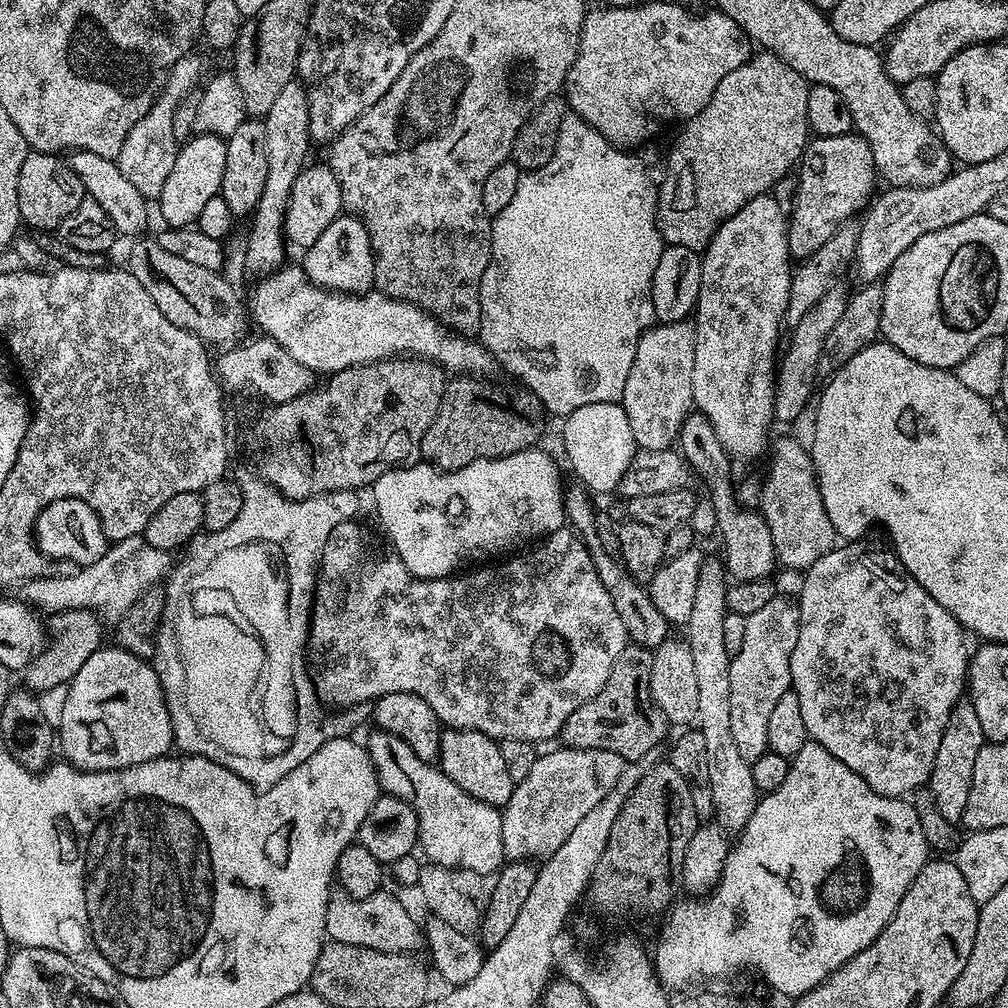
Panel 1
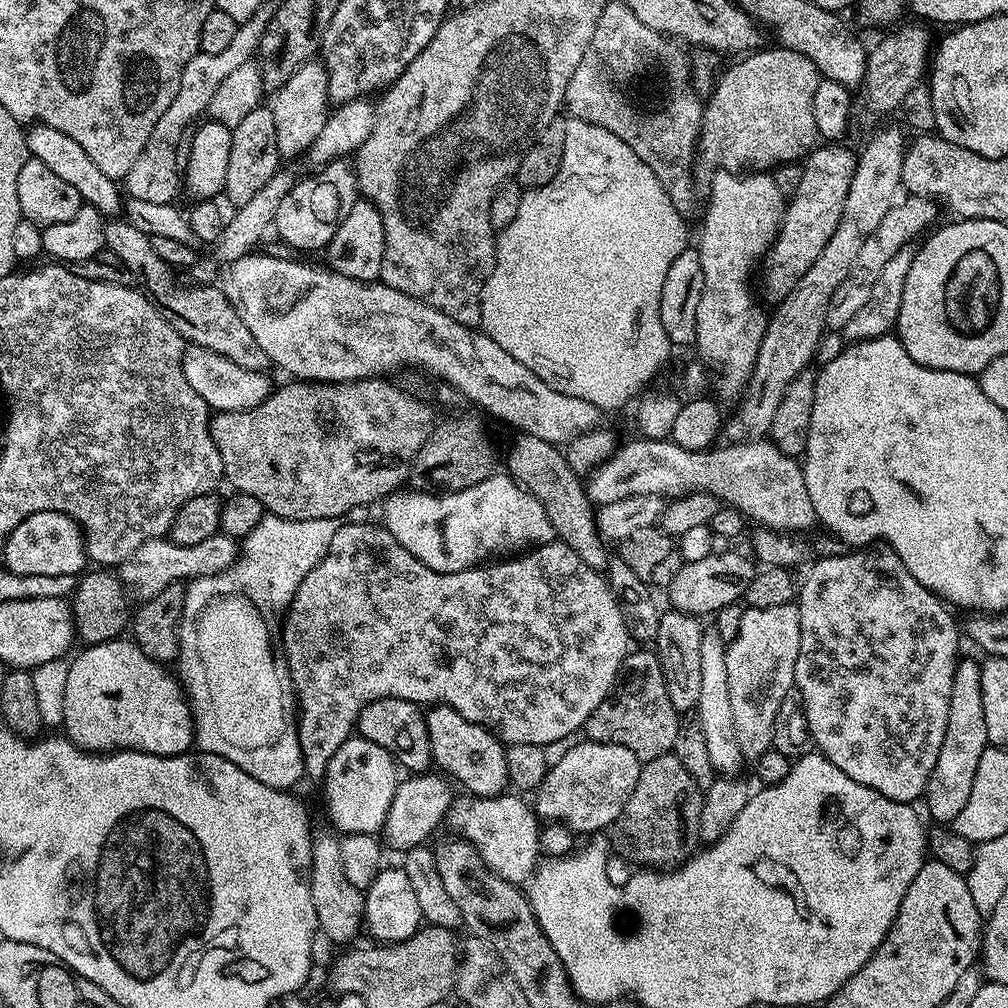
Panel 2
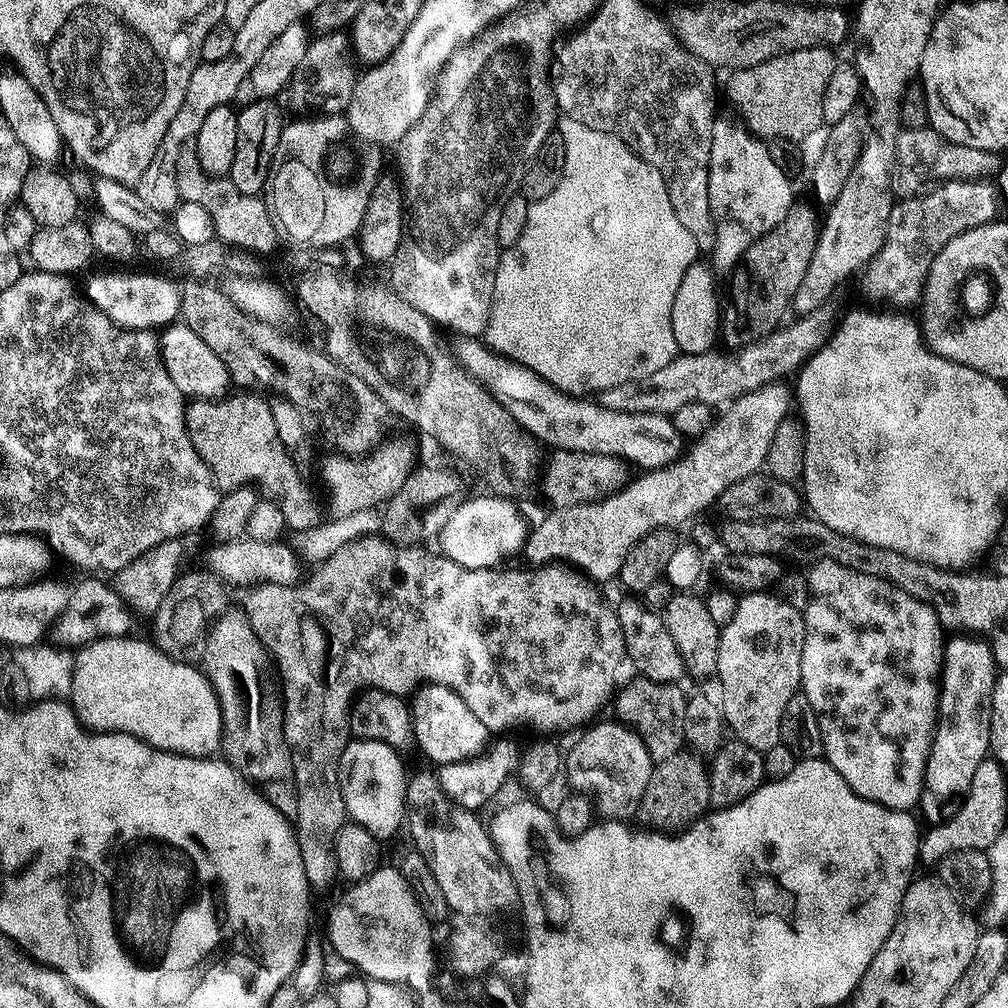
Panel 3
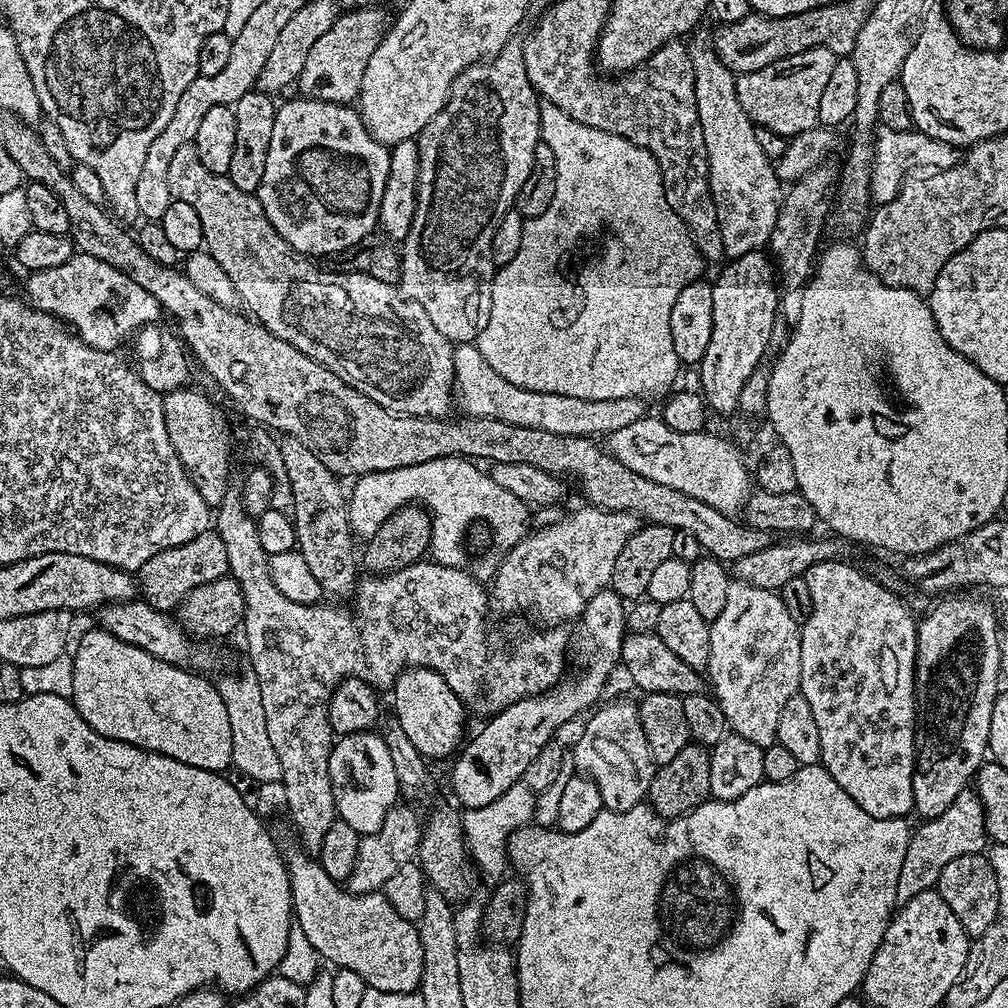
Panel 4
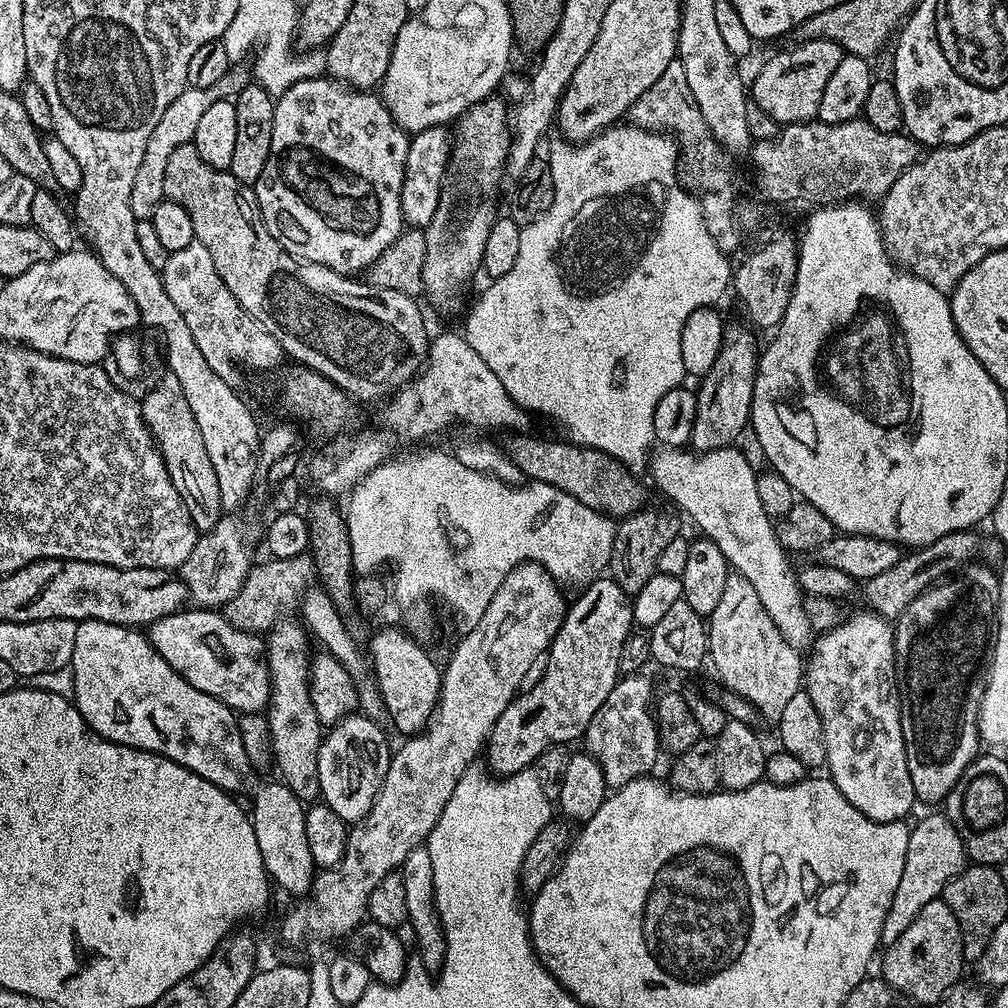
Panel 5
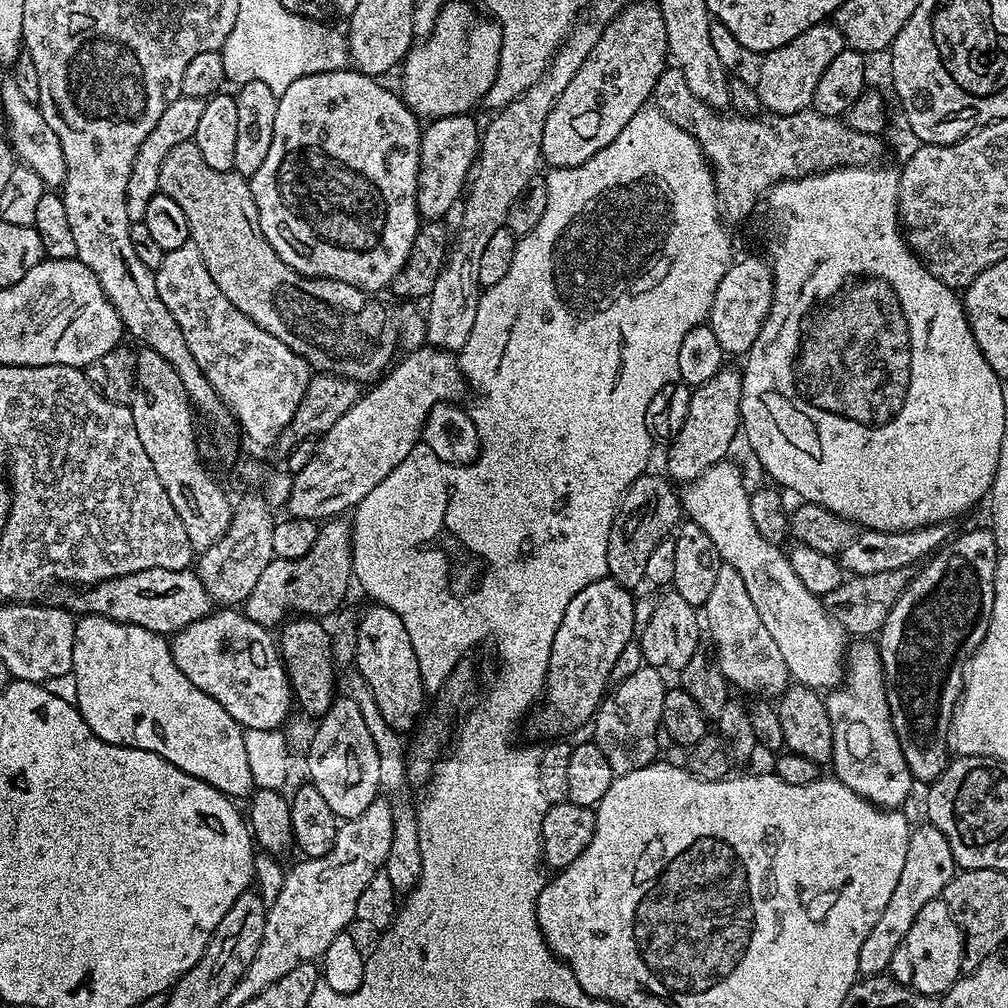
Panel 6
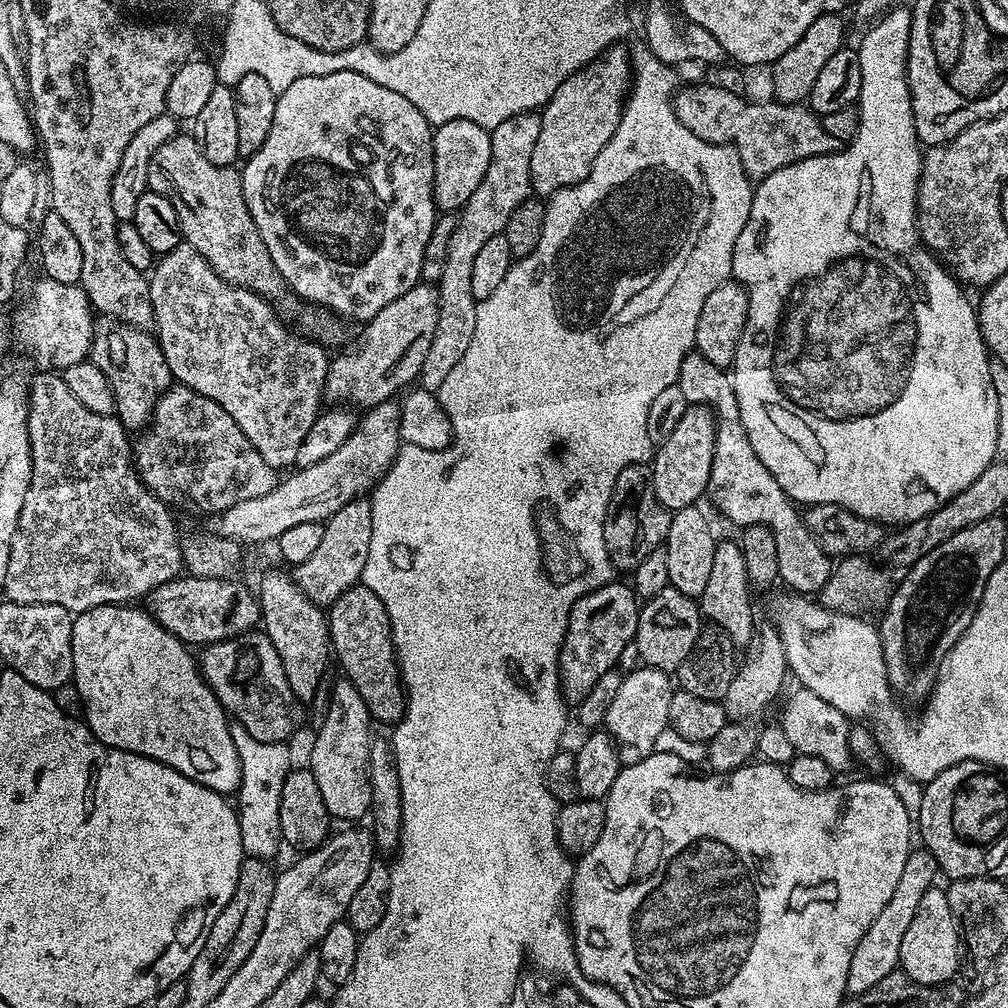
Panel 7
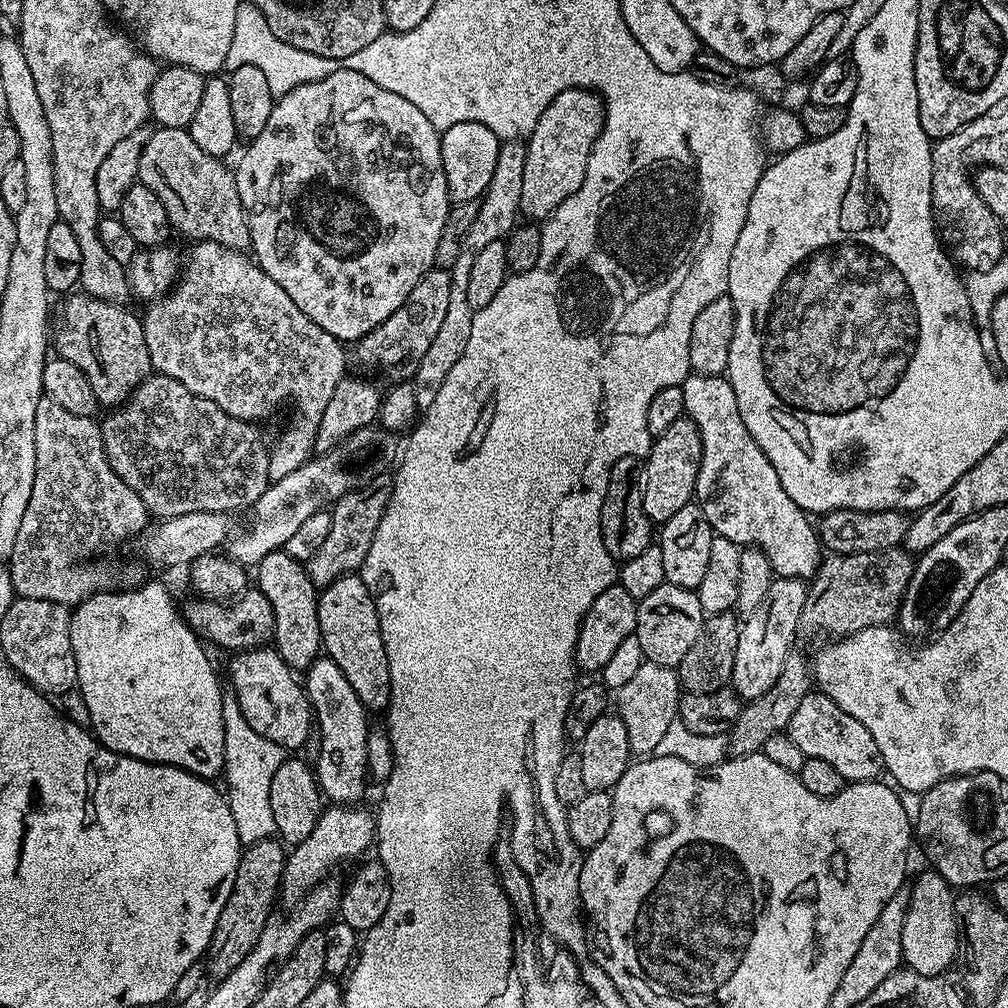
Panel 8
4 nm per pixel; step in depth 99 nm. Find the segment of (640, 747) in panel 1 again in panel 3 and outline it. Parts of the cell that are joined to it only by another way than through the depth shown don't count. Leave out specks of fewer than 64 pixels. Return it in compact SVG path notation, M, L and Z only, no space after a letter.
M643 678L635 679L630 681L624 689L621 687L615 693L615 719L625 728L631 728L633 732L636 732L653 762L659 762L678 754L685 747L684 701L686 692L680 689L679 683L663 684Z

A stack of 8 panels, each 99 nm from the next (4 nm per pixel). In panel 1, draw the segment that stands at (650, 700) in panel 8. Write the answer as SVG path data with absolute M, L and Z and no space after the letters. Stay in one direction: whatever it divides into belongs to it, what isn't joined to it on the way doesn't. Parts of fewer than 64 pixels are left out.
M556 746L553 752L537 755L530 774L526 778L516 781L516 788L510 794L510 802L506 802L500 814L500 833L502 834L502 846L504 855L509 861L517 862L540 862L562 842L566 842L566 837L578 826L580 819L594 810L610 790L618 782L622 774L626 761L618 754L610 750L578 750L577 748L566 748Z

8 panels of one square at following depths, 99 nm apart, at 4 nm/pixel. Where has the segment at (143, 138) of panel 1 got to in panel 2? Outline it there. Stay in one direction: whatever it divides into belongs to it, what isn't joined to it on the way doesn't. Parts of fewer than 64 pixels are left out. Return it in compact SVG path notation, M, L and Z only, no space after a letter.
M259 8L249 20L243 21L237 27L234 42L230 42L226 50L222 50L219 54L206 54L199 51L194 58L190 58L190 62L186 62L186 66L182 69L182 82L178 86L178 94L174 94L174 102L170 102L170 106L166 106L166 110L162 113L162 118L154 122L154 130L150 130L150 138L142 154L138 154L134 166L130 166L130 174L126 174L123 178L122 184L129 197L166 204L171 204L177 199L176 191L181 191L182 188L182 172L175 164L178 141L207 113L210 98L214 98L218 86L238 66L251 61L257 55L260 39L269 19L269 9Z

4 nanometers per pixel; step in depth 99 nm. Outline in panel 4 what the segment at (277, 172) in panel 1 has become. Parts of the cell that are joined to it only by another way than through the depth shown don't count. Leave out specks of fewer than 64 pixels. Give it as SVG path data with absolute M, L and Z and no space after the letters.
M354 8L337 15L334 26L330 26L330 30L326 30L326 34L314 42L310 55L306 57L298 79L301 97L347 105L357 99L362 76L370 63L370 54L374 54L390 27L390 16L388 20L382 8Z

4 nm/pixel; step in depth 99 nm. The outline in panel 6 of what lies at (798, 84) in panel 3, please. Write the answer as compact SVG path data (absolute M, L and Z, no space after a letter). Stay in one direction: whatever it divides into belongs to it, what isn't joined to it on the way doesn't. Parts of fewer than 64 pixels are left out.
M821 22L798 34L798 38L794 38L786 46L767 53L761 59L764 61L760 64L760 77L754 80L761 105L777 116L811 109L814 90L818 90L818 81L822 79L826 66L830 66L830 62L834 62L834 58L838 58L845 47L842 34L836 29L835 23Z

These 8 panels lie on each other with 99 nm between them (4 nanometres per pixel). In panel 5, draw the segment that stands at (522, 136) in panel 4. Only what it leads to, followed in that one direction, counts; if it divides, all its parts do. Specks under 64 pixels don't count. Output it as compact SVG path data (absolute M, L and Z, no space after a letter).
M492 94L487 99L470 105L455 121L452 137L452 155L448 157L448 173L440 191L438 210L424 234L424 261L420 267L423 295L440 312L454 312L464 304L463 292L468 283L481 271L482 250L490 226L498 218L496 195L500 179L505 179L508 151L512 145L510 108Z

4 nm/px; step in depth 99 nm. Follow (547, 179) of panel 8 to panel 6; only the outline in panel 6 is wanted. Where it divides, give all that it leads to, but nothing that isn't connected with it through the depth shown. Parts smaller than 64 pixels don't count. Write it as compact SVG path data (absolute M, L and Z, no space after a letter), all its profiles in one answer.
M634 2L621 10L612 19L610 26L602 30L602 38L598 38L594 50L590 50L578 74L574 74L574 79L566 86L566 90L562 90L558 102L554 102L554 110L550 110L542 134L541 157L547 163L549 160L552 168L577 168L594 158L598 150L610 146L610 142L614 142L614 138L622 134L626 122L630 122L630 118L634 118L634 114L638 114L638 110L649 103L650 97L656 91L658 78L664 73L669 56L667 28L663 17L660 16L659 3Z

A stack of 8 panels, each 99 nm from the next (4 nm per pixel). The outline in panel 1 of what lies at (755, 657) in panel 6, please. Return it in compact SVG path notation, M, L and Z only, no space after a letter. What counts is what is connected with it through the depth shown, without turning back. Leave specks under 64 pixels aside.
M777 598L747 618L742 650L734 653L730 662L730 730L734 734L734 747L738 754L742 754L742 758L746 758L746 762L752 765L755 760L762 758L764 752L769 751L770 714L774 714L778 698L782 698L782 694L786 694L792 687L790 654L794 654L794 646L798 642L800 605L795 599Z

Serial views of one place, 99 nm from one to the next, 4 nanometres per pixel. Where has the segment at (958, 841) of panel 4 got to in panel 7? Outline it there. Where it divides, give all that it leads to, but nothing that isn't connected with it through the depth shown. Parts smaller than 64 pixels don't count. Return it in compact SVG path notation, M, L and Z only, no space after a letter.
M913 850L908 853L906 866L902 866L902 878L898 878L898 886L894 894L890 894L890 902L878 913L878 918L870 922L870 930L862 934L862 942L854 946L854 954L850 958L850 970L846 973L846 986L848 996L857 996L870 986L878 986L886 974L897 971L902 950L902 937L910 927L910 921L918 910L918 902L922 902L922 894L930 890L937 883L938 869L936 859L926 850Z

